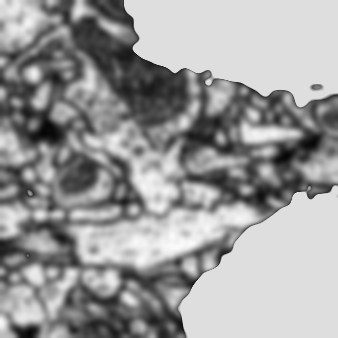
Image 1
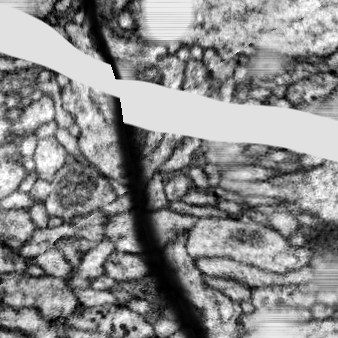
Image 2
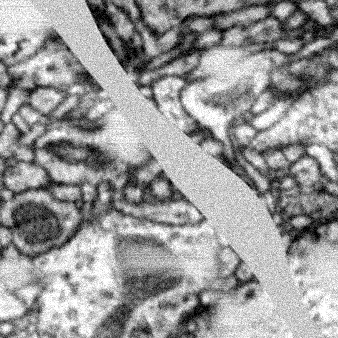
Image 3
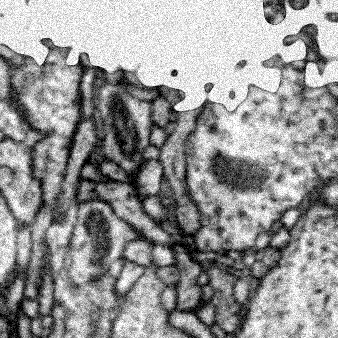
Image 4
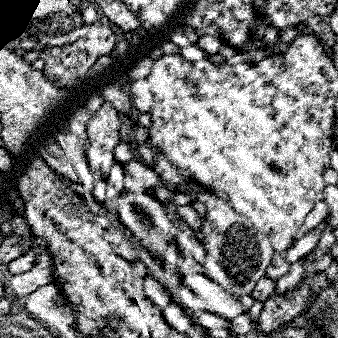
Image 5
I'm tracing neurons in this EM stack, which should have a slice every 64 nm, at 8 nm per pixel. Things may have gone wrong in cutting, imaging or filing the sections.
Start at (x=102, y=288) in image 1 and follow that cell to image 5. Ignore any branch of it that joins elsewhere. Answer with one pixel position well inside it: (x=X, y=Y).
(x=175, y=316)

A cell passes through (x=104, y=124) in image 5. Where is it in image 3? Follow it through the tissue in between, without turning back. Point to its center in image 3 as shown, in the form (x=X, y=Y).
(x=166, y=91)

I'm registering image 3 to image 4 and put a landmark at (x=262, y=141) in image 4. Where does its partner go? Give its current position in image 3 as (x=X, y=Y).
(x=121, y=291)

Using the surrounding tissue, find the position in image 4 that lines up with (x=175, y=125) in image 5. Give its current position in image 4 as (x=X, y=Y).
(x=209, y=193)

